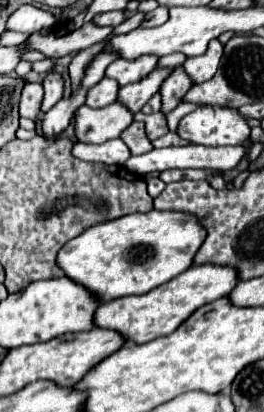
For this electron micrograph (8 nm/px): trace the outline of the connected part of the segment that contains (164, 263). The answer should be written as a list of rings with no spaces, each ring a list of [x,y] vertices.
[[[182,211],[130,213],[86,229],[68,241],[58,253],[58,265],[76,283],[90,289],[100,301],[124,295],[142,295],[174,279],[194,263],[194,255],[206,239],[198,217]]]

